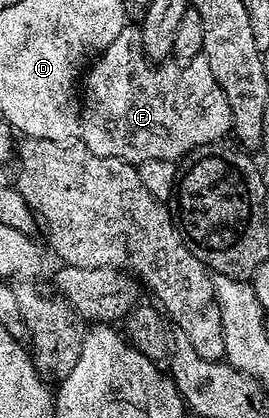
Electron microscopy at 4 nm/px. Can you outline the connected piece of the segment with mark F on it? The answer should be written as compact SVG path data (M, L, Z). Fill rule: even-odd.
M128 24L108 44L108 48L93 59L94 66L85 71L84 89L80 94L82 129L80 141L96 156L119 158L131 164L146 161L181 160L198 146L209 142L221 142L231 133L234 121L232 108L208 68L204 57L191 58L185 64L178 60L166 60L159 70L153 70L142 50L142 32L137 25Z

